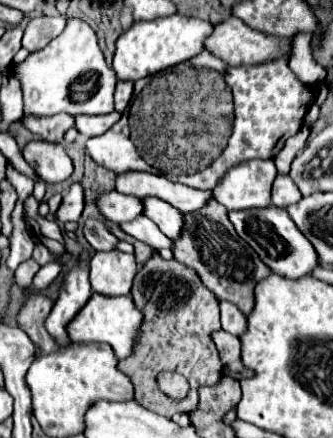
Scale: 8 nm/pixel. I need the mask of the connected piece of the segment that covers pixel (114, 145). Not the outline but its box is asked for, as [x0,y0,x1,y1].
[85,110,151,173]

